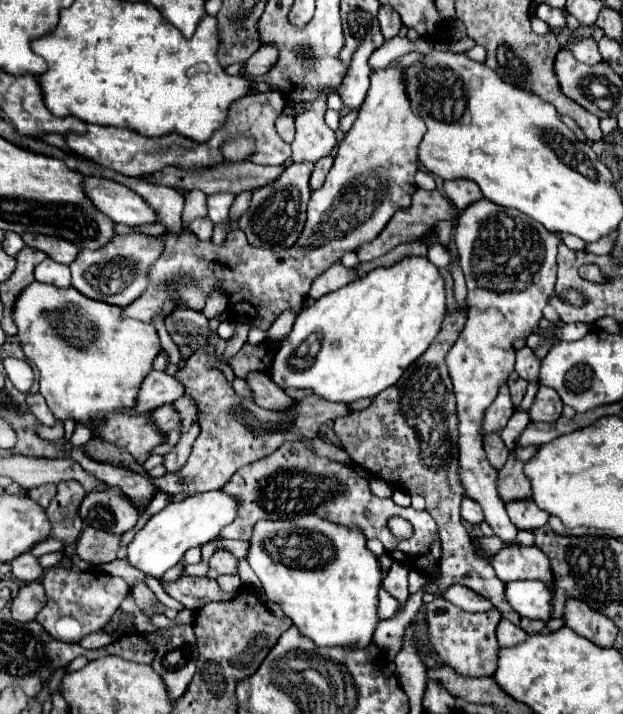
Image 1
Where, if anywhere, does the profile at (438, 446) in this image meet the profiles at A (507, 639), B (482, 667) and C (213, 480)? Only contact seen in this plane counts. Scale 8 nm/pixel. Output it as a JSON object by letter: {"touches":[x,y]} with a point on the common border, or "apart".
{"A":{"touches":[516,624]},"B":{"touches":[499,611]},"C":{"touches":[341,416]}}

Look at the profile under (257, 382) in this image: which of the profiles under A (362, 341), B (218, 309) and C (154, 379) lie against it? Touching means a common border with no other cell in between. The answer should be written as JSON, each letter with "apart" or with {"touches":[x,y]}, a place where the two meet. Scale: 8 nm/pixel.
{"A":{"touches":[274,383]},"B":"apart","C":"apart"}

